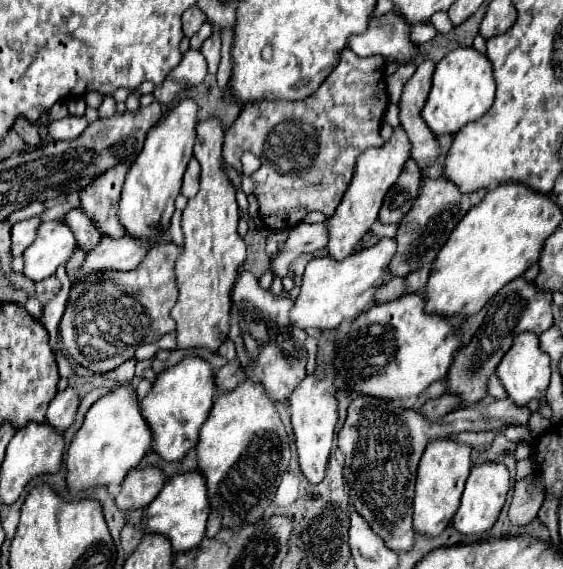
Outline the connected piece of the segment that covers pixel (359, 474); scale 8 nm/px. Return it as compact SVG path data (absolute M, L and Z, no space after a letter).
M356 394L348 406L348 418L338 432L338 446L346 456L344 478L350 488L350 500L356 512L368 520L370 528L394 552L408 552L414 546L412 528L412 498L416 482L416 466L426 442L444 436L458 436L460 432L494 432L504 426L526 426L530 418L528 408L518 408L506 400L494 400L476 408L458 408L442 420L428 420L422 412L398 408L400 404Z

